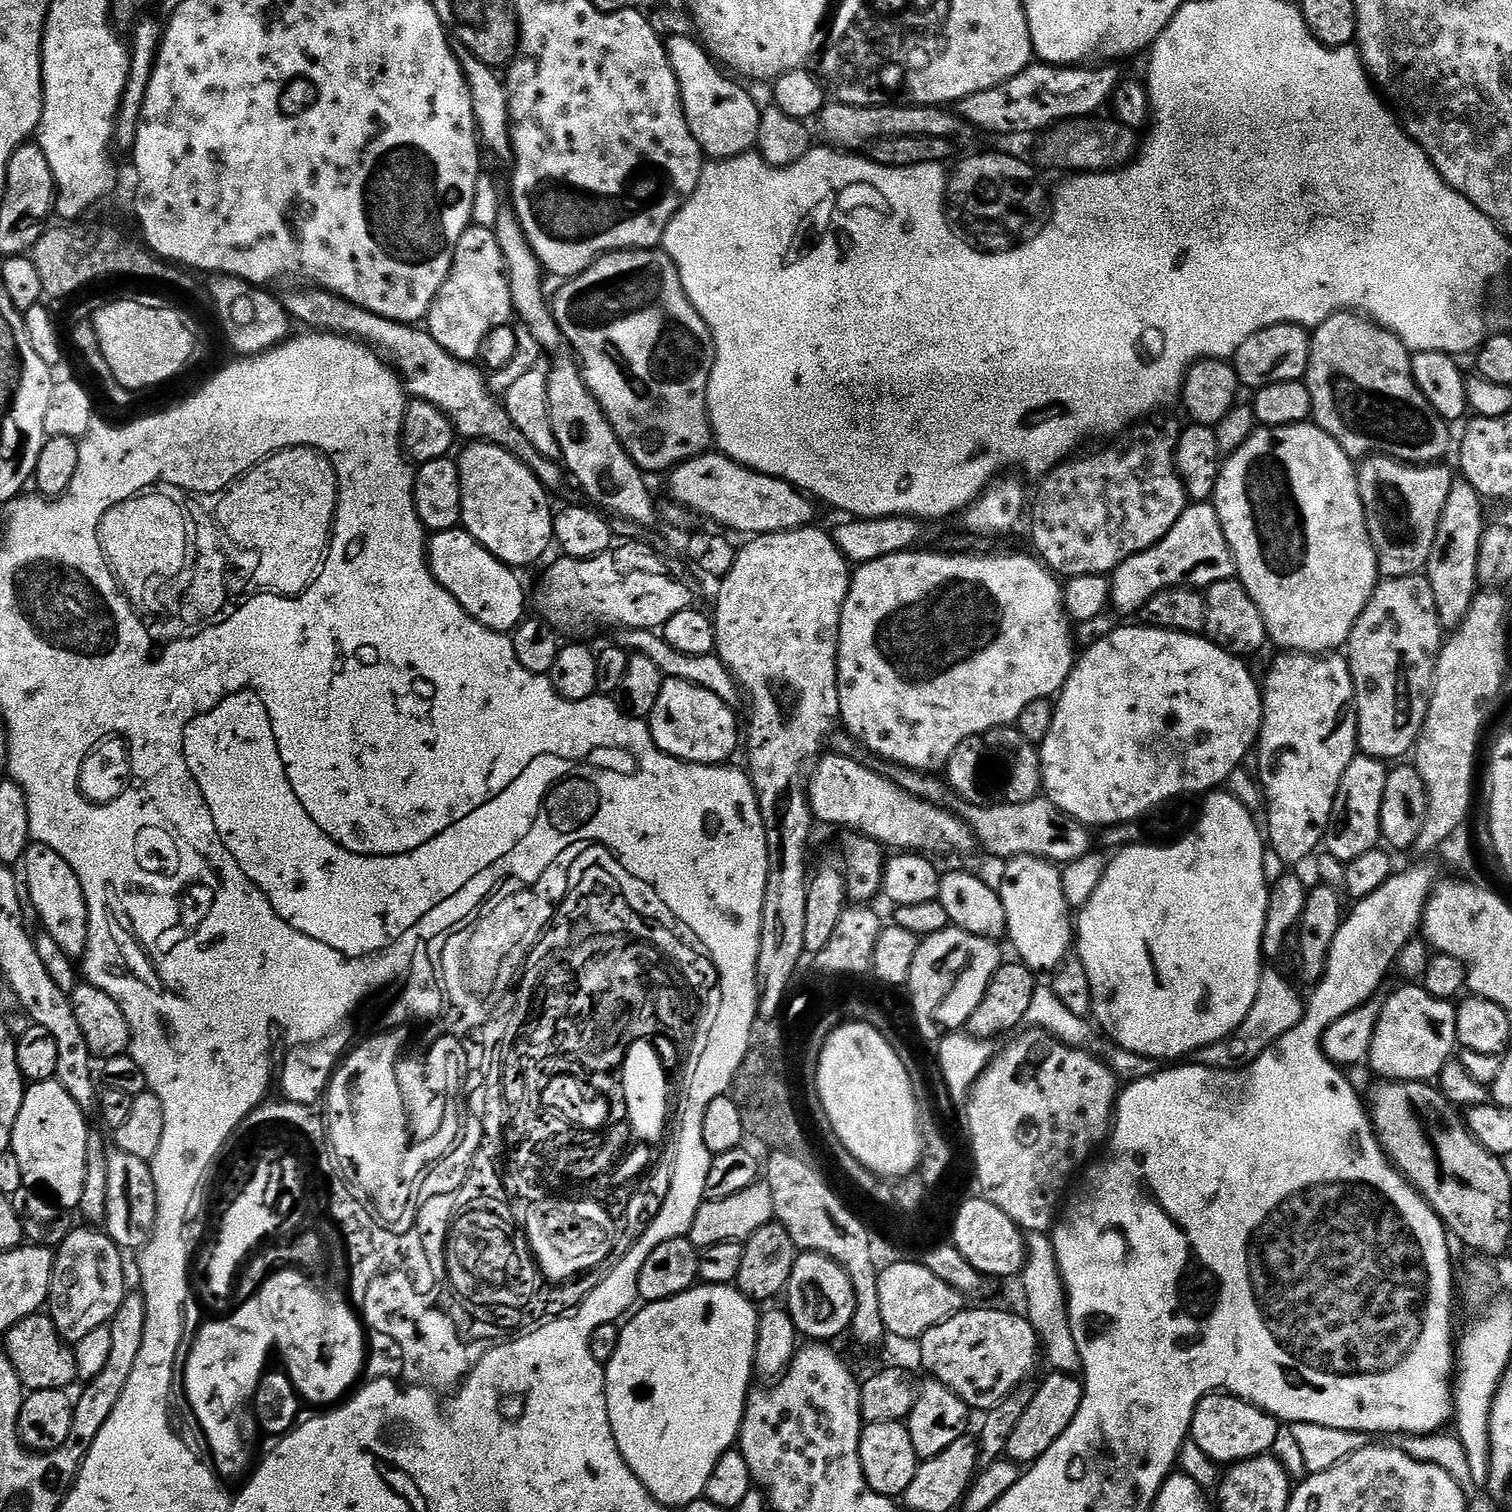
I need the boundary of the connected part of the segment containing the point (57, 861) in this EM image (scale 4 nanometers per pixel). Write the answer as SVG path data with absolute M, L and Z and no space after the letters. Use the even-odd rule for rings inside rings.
M33 842L28 845L28 853L24 855L23 868L22 880L26 885L26 896L31 911L33 908L37 918L44 923L43 931L48 932L50 938L54 938L54 942L58 942L58 946L62 946L68 956L83 957L88 945L88 899L70 862L66 862L58 850L50 850L50 846Z

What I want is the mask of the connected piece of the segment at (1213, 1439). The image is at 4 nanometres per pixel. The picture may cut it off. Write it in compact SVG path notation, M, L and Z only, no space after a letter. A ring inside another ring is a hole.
M1209 1394L1200 1399L1194 1410L1190 1439L1216 1464L1231 1466L1239 1460L1271 1453L1280 1436L1280 1428L1281 1421L1248 1400L1227 1394Z

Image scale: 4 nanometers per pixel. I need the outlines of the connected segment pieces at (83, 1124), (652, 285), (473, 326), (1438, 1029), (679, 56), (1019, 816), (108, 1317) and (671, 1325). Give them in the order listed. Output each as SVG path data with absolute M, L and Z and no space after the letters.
M56 1079L43 1080L37 1084L29 1083L25 1087L22 1110L18 1110L18 1122L14 1122L12 1131L10 1150L18 1158L18 1166L22 1166L22 1178L25 1185L39 1186L41 1189L49 1188L49 1190L44 1190L51 1193L60 1207L65 1210L79 1209L80 1199L86 1186L90 1125L84 1116L87 1116L85 1109L80 1108L78 1102L74 1098L70 1098L70 1094L66 1094L66 1090Z
M625 250L623 252L605 252L596 260L581 276L571 277L556 292L556 301L551 301L550 307L558 326L562 330L565 340L568 341L573 353L578 357L582 365L584 380L588 389L599 402L612 428L616 431L616 437L623 442L625 450L632 456L632 461L645 473L664 472L683 464L686 460L693 460L711 449L714 444L712 435L712 421L708 418L708 379L712 373L712 367L716 361L716 347L712 341L710 330L706 322L694 310L686 290L682 286L682 278L674 266L674 262L662 250Z
M470 226L458 238L450 274L428 311L426 331L442 350L454 354L454 358L475 361L483 353L489 334L498 326L508 324L513 316L508 267L496 233L490 228Z
M1423 986L1404 987L1408 988L1398 989L1388 1001L1383 1001L1372 1048L1368 1051L1370 1068L1380 1078L1432 1082L1458 1048L1457 1005L1450 1000L1434 998Z
M668 36L666 47L668 61L678 78L690 134L694 134L700 143L705 157L728 160L755 149L761 111L751 100L747 87L735 79L727 80L717 61L708 55L703 43L691 36Z
M1037 798L1021 804L993 802L988 808L964 804L962 815L964 821L971 826L979 845L990 855L1001 856L1001 861L1004 862L1014 856L1037 856L1063 866L1081 860L1094 848L1094 836L1088 833L1091 832L1089 825L1075 820L1047 798Z
M92 1226L83 1227L73 1227L72 1233L55 1249L56 1265L46 1305L47 1315L52 1317L60 1337L73 1346L82 1342L82 1338L88 1337L92 1331L111 1324L114 1314L118 1314L118 1306L122 1306L126 1295L124 1260L120 1257L123 1256L122 1249L109 1238L107 1231L97 1230Z
M703 1282L697 1283L694 1288L687 1288L682 1294L659 1300L653 1304L645 1303L643 1307L644 1309L640 1313L637 1311L627 1321L628 1325L625 1323L621 1327L618 1350L614 1350L614 1358L610 1358L610 1362L605 1367L606 1406L610 1414L612 1433L618 1442L618 1450L622 1454L626 1466L630 1466L630 1470L640 1479L642 1486L646 1486L648 1493L659 1504L665 1504L669 1510L683 1510L690 1502L703 1497L706 1482L710 1482L710 1474L714 1474L714 1466L718 1466L718 1458L722 1458L722 1454L737 1443L748 1393L754 1384L754 1358L758 1342L760 1312L757 1305L748 1297L743 1296L739 1288L730 1284L705 1284Z

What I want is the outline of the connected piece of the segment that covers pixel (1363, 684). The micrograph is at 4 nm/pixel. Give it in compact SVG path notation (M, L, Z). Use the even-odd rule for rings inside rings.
M1427 575L1403 576L1393 580L1384 578L1377 583L1374 594L1370 598L1366 610L1362 610L1362 614L1358 618L1358 622L1354 626L1346 645L1346 659L1352 671L1352 681L1356 687L1356 742L1359 751L1363 755L1373 756L1374 759L1385 762L1396 762L1404 758L1399 758L1399 756L1404 756L1407 752L1409 755L1415 749L1416 740L1420 737L1420 731L1428 713L1428 703L1432 697L1432 682L1436 679L1436 659L1440 657L1442 647L1442 635L1440 636L1440 632L1442 633L1442 625L1438 618L1438 606L1434 604L1434 590L1430 588Z

